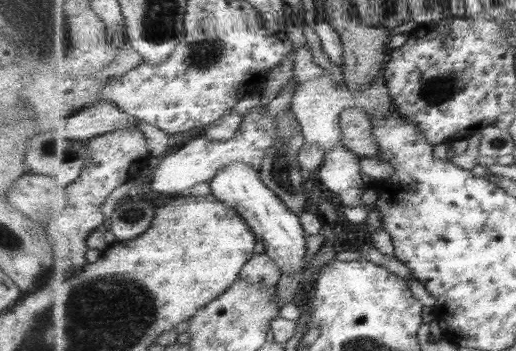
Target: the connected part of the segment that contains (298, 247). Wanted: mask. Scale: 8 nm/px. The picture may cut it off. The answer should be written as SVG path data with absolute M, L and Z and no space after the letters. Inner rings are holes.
M234 162L218 173L209 184L212 194L218 200L242 214L258 242L264 246L265 254L281 268L284 277L302 274L308 254L308 236L300 224L300 218L290 211L285 201L261 179L260 171L249 164Z

